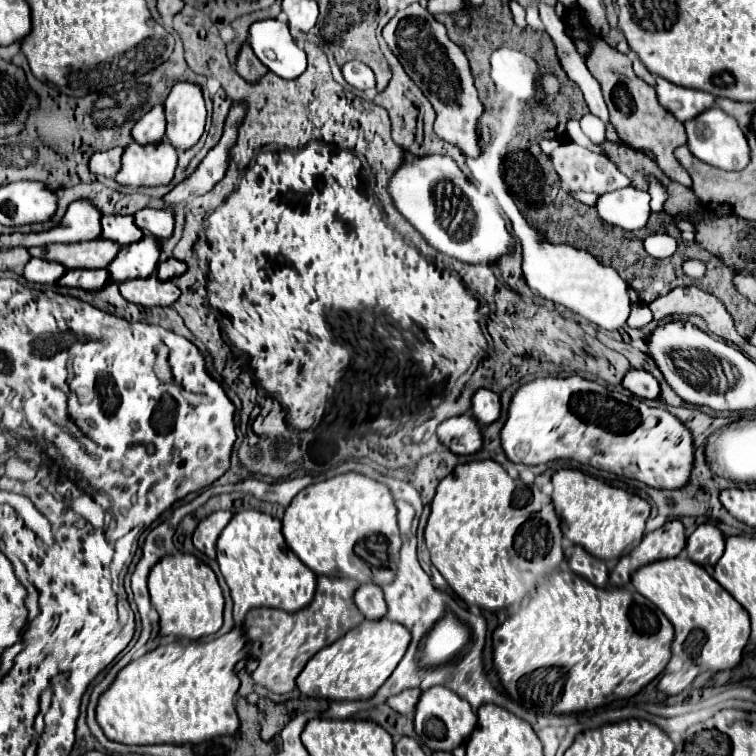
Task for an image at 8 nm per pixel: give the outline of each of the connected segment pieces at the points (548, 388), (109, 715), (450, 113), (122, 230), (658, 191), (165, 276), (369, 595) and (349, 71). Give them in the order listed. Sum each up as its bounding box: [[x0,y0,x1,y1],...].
[[500,374,692,488],[96,628,246,744],[382,4,484,156],[102,216,144,246],[650,178,666,212],[156,258,186,280],[354,584,386,620],[342,60,376,90]]

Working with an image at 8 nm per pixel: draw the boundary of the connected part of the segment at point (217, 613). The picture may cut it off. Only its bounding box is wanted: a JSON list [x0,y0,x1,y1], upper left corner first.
[148,552,224,640]

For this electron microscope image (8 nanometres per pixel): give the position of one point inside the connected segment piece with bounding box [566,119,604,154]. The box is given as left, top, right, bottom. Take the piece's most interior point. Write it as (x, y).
(573, 130)

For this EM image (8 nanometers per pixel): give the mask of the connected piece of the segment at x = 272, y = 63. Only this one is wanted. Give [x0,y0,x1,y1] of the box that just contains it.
[248,22,306,78]

